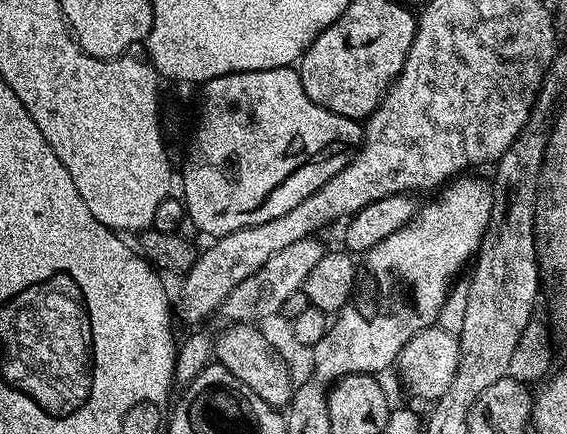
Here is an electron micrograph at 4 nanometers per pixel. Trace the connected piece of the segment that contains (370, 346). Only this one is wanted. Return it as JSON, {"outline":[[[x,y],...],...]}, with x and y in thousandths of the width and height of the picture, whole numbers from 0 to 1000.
{"outline":[[[831,403],[797,415],[769,463],[757,465],[748,482],[741,479],[716,518],[647,578],[661,592],[661,620],[668,620],[668,638],[675,638],[675,647],[704,620],[704,629],[732,657],[732,675],[739,675],[739,721],[732,721],[732,712],[711,712],[711,721],[718,721],[711,758],[675,758],[675,767],[690,767],[690,776],[675,776],[675,786],[668,786],[668,776],[654,776],[654,740],[640,740],[626,712],[607,703],[589,724],[575,772],[552,797],[559,876],[589,882],[600,869],[674,862],[702,834],[704,813],[727,774],[769,747],[781,694],[792,682],[802,627],[845,581],[852,537],[864,514],[866,442],[861,419],[824,406]]]}

